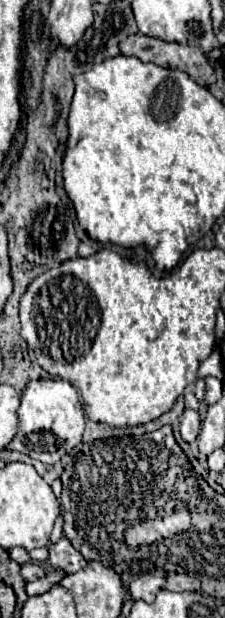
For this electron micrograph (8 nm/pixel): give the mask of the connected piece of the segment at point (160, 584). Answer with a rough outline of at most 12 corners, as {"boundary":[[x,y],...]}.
{"boundary":[[155,569],[129,584],[135,600],[153,602],[163,590],[166,573]]}

